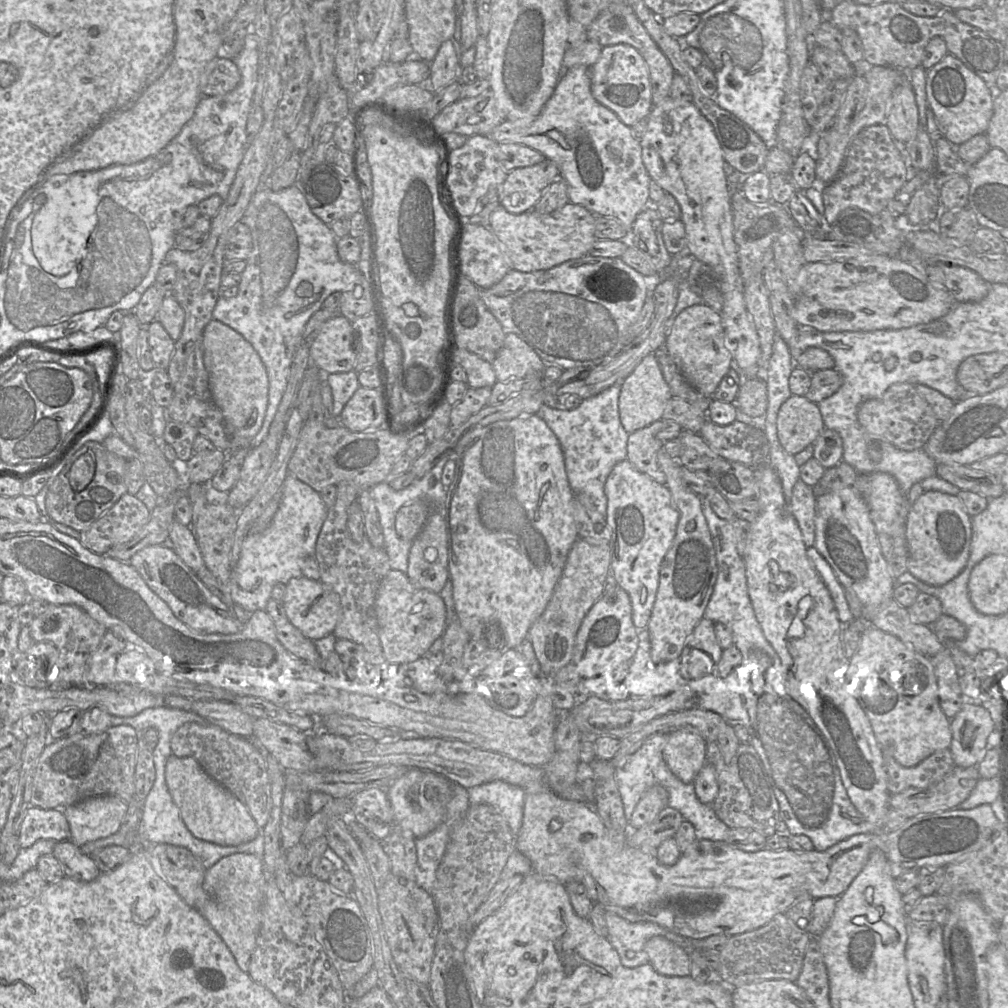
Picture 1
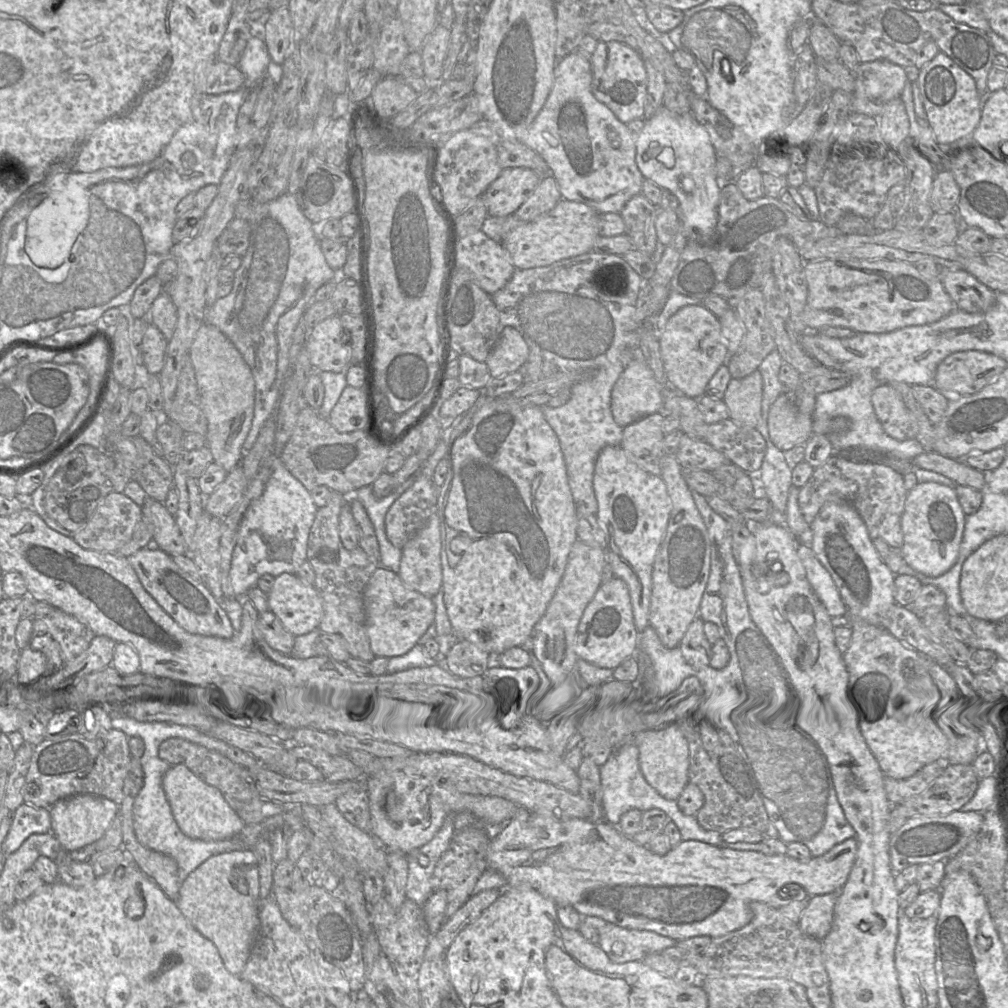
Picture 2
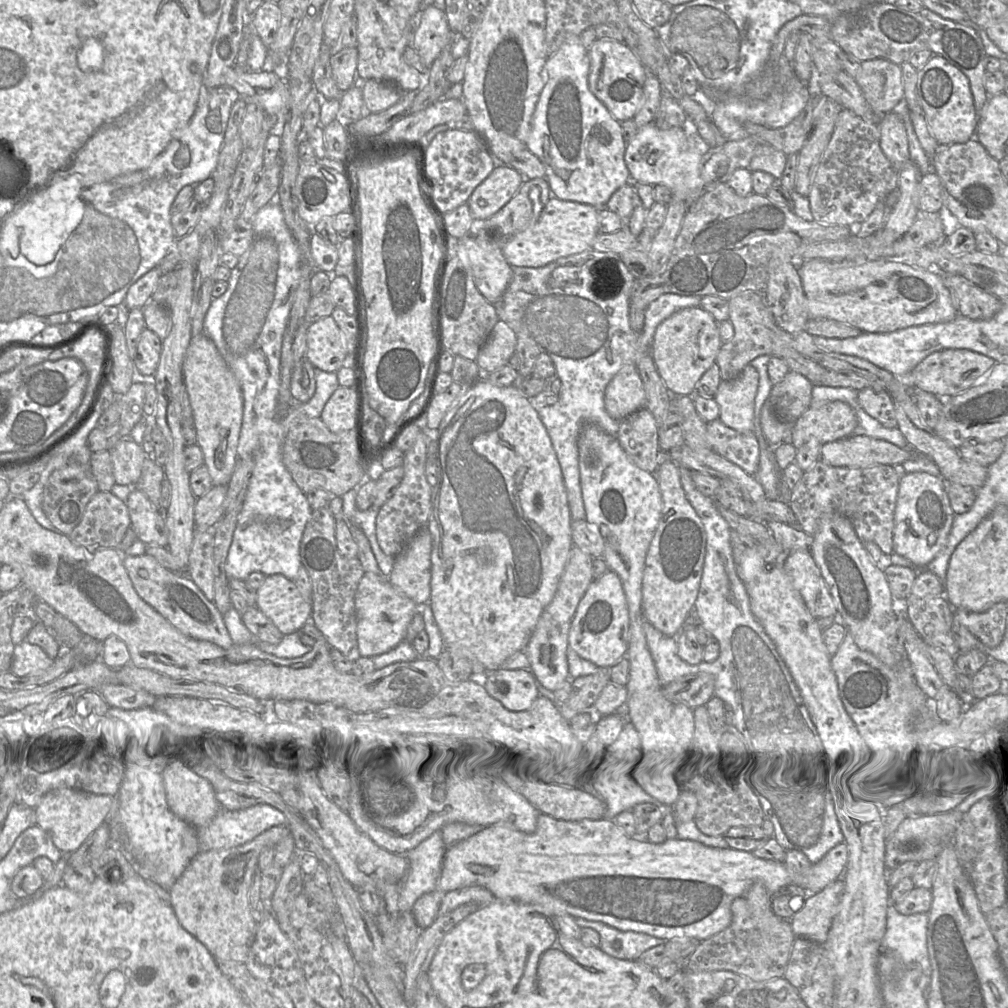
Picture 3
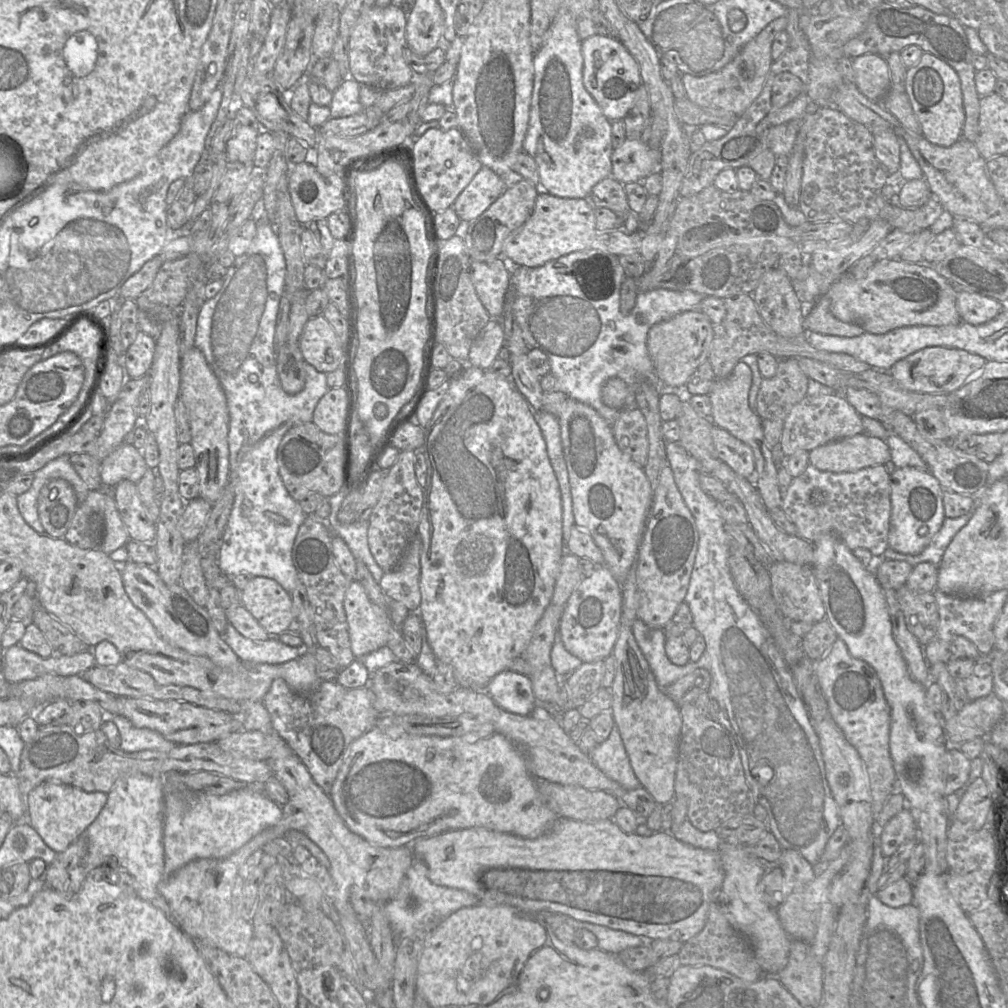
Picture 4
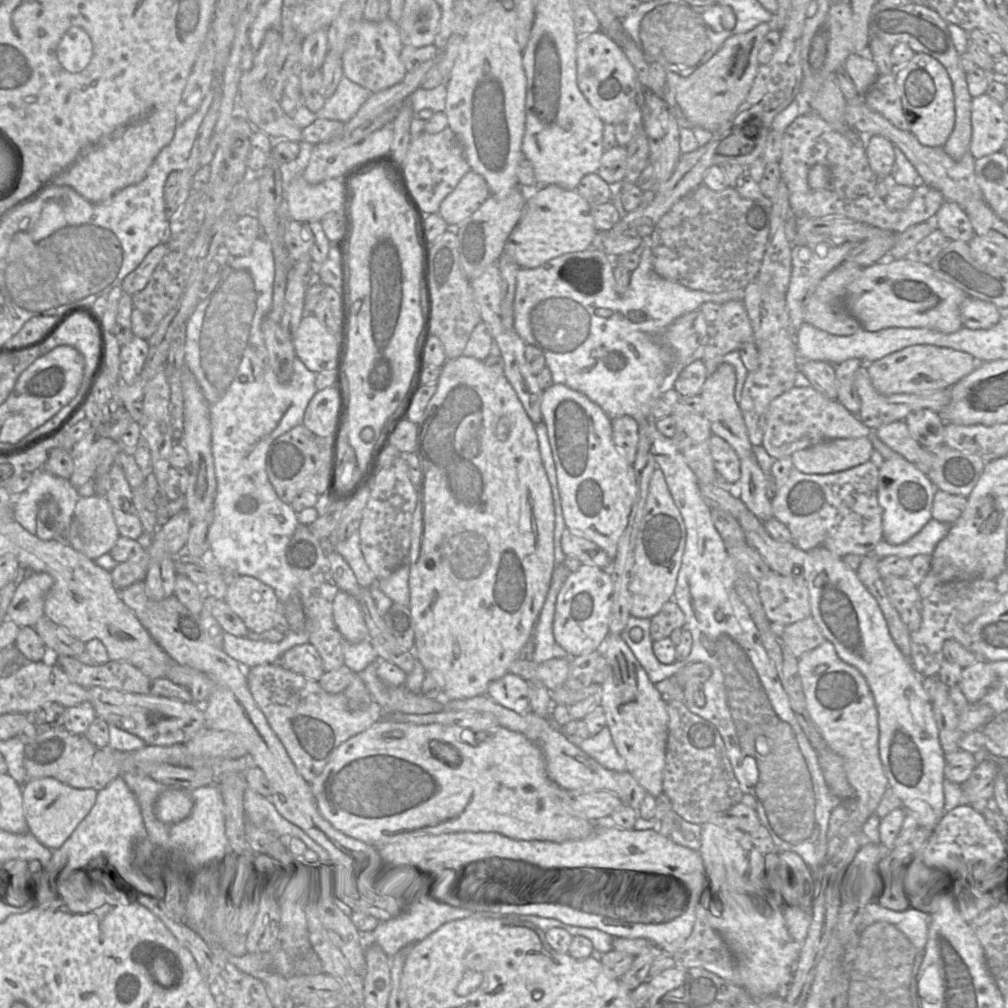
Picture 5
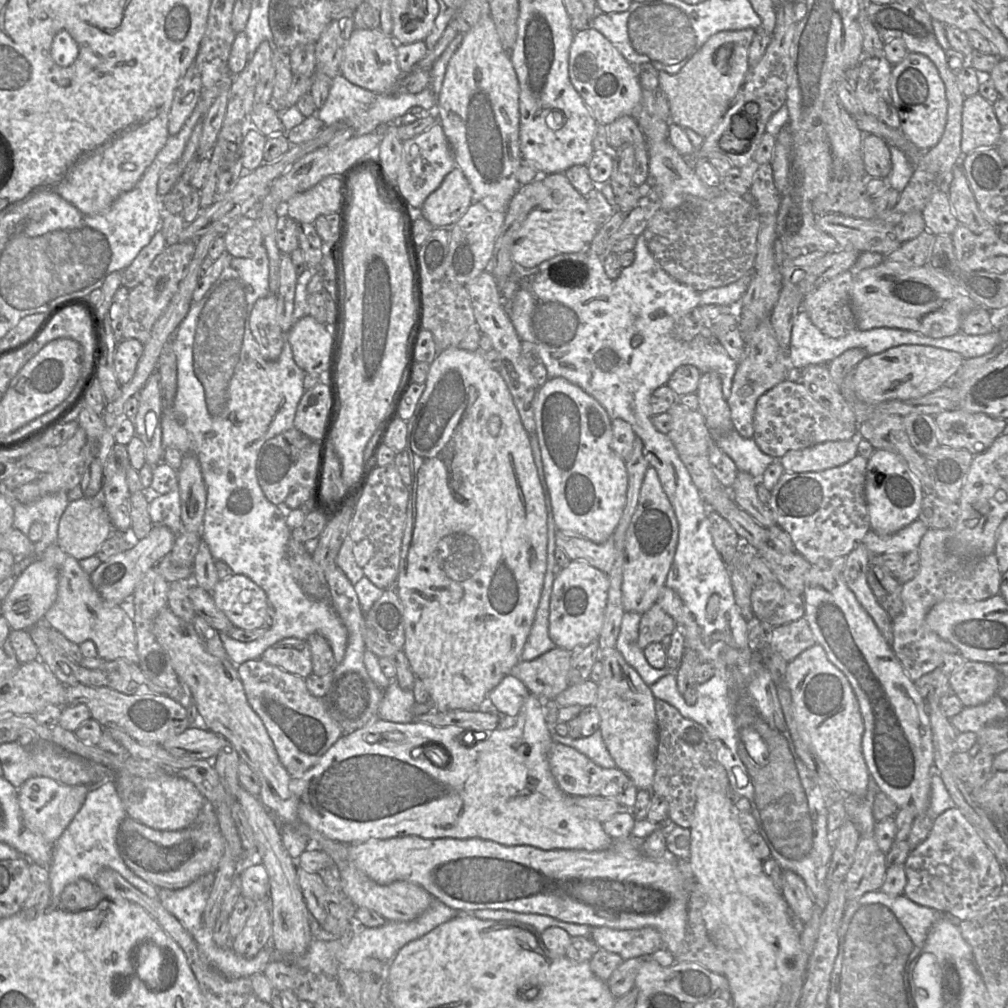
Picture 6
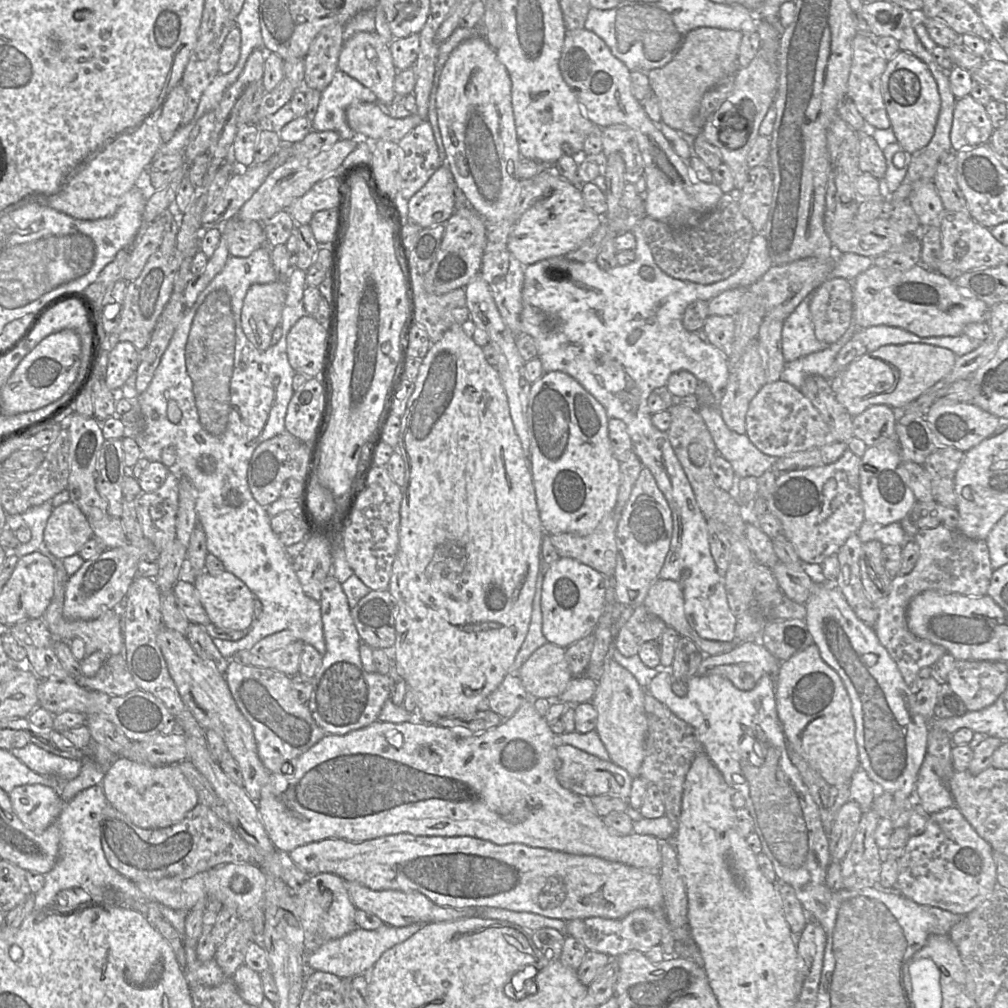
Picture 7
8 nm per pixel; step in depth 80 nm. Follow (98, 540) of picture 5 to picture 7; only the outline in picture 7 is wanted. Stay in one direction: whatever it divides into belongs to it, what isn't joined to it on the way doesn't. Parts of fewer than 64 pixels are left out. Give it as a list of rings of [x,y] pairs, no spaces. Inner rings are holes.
[[[72,502],[63,503],[54,508],[44,529],[43,547],[55,559],[77,555],[90,539],[94,538],[93,530],[83,512]]]

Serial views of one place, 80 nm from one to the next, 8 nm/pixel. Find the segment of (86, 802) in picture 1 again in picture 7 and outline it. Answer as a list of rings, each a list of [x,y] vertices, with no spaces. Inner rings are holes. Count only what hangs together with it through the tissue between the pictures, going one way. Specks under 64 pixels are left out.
[[[42,784],[20,785],[8,795],[15,814],[35,833],[55,823],[65,804],[59,789]]]

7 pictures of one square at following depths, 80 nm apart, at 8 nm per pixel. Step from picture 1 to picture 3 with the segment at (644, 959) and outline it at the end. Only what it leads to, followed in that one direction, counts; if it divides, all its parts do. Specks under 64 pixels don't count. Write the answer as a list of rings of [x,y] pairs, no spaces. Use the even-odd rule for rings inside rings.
[[[575,916],[573,918],[581,928],[588,927],[597,931],[600,935],[600,949],[615,958],[637,960],[646,950],[666,942],[641,932],[621,931],[600,921]]]

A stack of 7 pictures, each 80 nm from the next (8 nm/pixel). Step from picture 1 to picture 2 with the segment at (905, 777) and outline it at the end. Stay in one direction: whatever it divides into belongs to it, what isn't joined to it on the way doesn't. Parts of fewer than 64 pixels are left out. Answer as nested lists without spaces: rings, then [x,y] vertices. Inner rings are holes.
[[[940,758],[925,765],[908,778],[898,779],[884,776],[884,786],[888,800],[892,805],[898,805],[905,799],[922,793],[941,775],[949,764],[951,763],[947,759]]]

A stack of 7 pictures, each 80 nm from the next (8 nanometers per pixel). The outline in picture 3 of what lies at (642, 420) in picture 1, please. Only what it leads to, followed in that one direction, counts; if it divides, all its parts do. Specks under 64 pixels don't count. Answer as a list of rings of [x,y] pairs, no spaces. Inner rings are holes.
[[[627,365],[609,382],[604,393],[609,415],[622,421],[639,409],[645,408],[645,391],[636,365]]]

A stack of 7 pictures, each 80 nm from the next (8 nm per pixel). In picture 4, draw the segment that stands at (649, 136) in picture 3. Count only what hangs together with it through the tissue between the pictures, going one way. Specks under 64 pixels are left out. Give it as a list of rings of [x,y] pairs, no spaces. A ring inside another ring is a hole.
[[[627,139],[614,149],[611,160],[611,177],[623,184],[642,182],[661,170],[659,148],[651,148],[640,139]]]

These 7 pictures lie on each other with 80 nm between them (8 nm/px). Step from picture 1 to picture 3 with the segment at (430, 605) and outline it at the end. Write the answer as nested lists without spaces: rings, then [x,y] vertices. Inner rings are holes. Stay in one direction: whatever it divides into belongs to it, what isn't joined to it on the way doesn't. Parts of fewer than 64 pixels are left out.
[[[365,573],[355,593],[357,616],[357,642],[361,657],[384,654],[405,640],[408,626],[420,607],[395,589],[388,578],[375,573]]]

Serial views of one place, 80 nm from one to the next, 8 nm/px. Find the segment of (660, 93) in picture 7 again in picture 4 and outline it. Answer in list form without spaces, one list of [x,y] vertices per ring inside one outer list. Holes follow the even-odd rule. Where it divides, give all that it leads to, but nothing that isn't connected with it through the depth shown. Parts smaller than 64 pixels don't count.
[[[786,16],[770,22],[720,71],[704,76],[682,75],[686,97],[704,110],[726,111],[732,115],[742,115],[763,89],[774,61],[771,56],[772,42],[777,34],[785,31],[787,23],[788,18]]]

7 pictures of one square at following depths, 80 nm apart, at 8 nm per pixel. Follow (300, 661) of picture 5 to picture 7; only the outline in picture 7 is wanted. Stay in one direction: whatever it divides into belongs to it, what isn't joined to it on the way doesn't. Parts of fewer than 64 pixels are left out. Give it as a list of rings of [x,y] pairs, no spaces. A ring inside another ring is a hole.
[[[282,630],[261,639],[251,649],[240,651],[230,660],[273,669],[292,677],[299,673],[304,645],[302,639],[292,631]]]

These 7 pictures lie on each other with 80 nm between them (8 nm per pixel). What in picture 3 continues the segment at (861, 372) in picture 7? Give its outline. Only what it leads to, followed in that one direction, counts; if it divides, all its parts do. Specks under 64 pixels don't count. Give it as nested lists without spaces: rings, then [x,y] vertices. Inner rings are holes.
[[[943,349],[924,358],[911,372],[908,383],[938,397],[947,398],[966,391],[983,379],[996,361],[968,349]]]

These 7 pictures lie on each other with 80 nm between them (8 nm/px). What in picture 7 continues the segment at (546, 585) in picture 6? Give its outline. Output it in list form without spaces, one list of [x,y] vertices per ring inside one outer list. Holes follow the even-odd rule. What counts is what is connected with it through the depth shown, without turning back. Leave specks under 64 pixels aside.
[[[545,561],[540,566],[538,579],[536,583],[536,593],[533,599],[533,610],[531,616],[531,622],[527,636],[515,658],[514,664],[511,668],[512,673],[518,673],[523,663],[541,646],[546,644],[548,641],[542,632],[542,610],[541,610],[541,594],[542,584],[546,572],[550,567],[550,563]]]

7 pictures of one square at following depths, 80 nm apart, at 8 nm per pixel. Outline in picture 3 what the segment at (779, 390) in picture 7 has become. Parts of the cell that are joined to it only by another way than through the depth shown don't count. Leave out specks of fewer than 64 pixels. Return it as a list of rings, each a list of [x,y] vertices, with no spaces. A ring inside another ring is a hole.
[[[841,401],[829,402],[818,409],[809,408],[794,423],[791,444],[800,448],[811,439],[821,444],[849,437],[857,426],[854,409]]]

